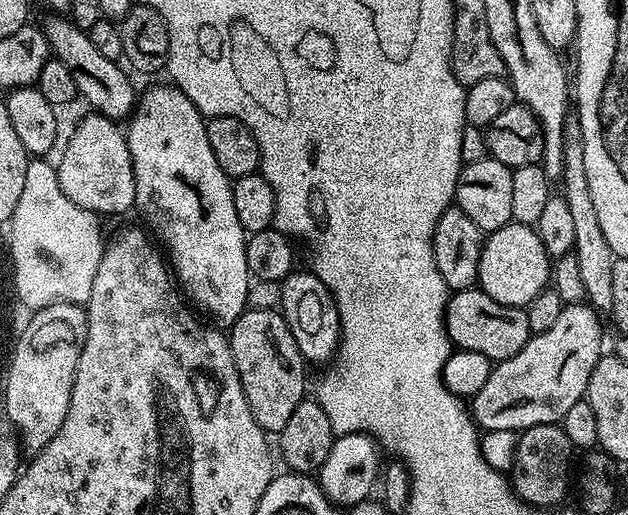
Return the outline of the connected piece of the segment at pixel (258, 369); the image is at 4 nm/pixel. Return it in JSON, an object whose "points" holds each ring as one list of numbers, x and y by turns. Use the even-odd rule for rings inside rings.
{"points":[[248,308,231,324,228,344,232,348,234,366,238,370,250,414,254,414,254,422,258,422,265,433,279,434,290,414,294,414,294,406,298,406,306,396,306,361,298,350,298,342,294,342,294,334,290,334,290,326,284,321,284,313]]}

